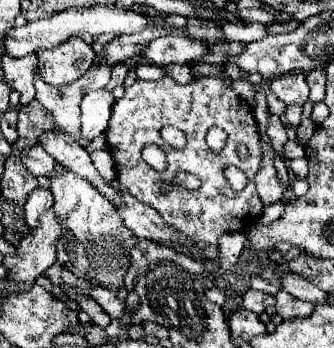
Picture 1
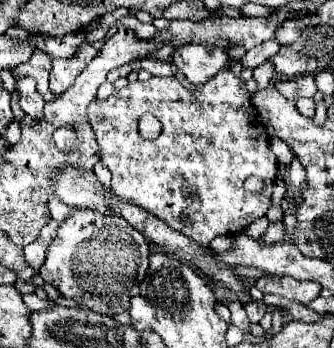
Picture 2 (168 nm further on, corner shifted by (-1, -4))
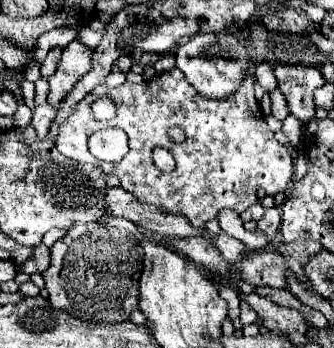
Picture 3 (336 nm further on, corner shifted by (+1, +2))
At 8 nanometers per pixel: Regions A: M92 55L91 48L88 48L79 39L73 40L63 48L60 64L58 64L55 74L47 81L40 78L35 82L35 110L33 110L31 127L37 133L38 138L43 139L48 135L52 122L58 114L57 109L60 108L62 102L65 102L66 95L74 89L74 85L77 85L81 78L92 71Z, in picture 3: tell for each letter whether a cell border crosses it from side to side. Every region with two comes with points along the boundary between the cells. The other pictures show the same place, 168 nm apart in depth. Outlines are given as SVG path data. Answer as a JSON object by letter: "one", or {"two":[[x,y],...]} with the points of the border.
{"A":{"two":[[47,81],[48,93],[46,99],[56,109]]}}

